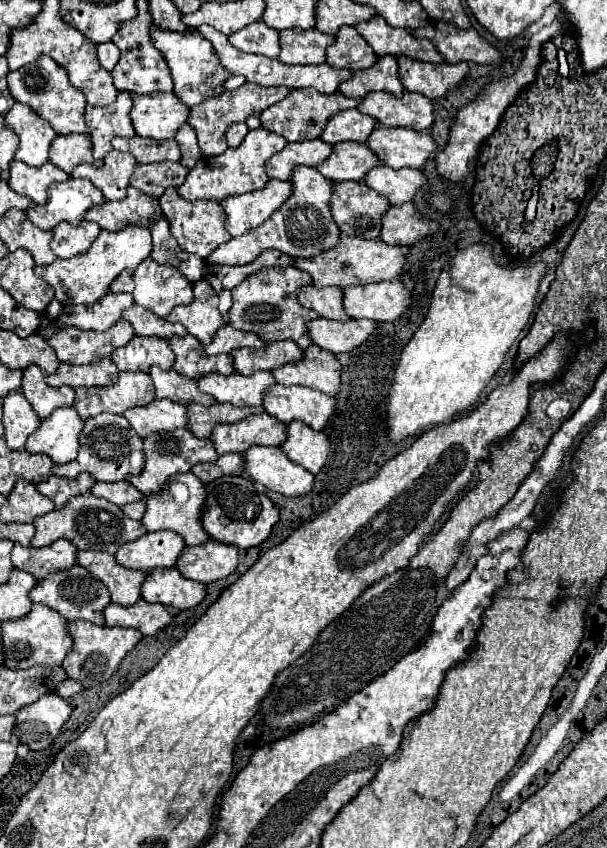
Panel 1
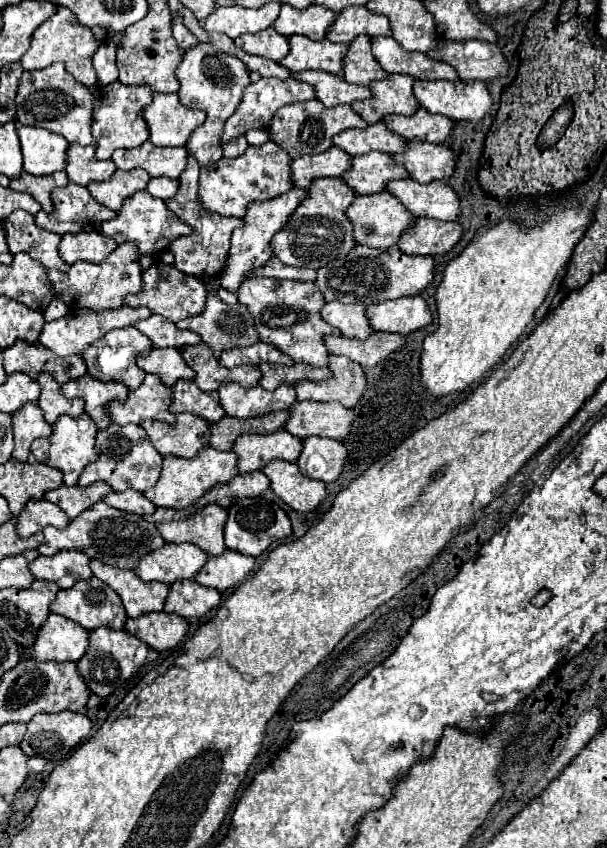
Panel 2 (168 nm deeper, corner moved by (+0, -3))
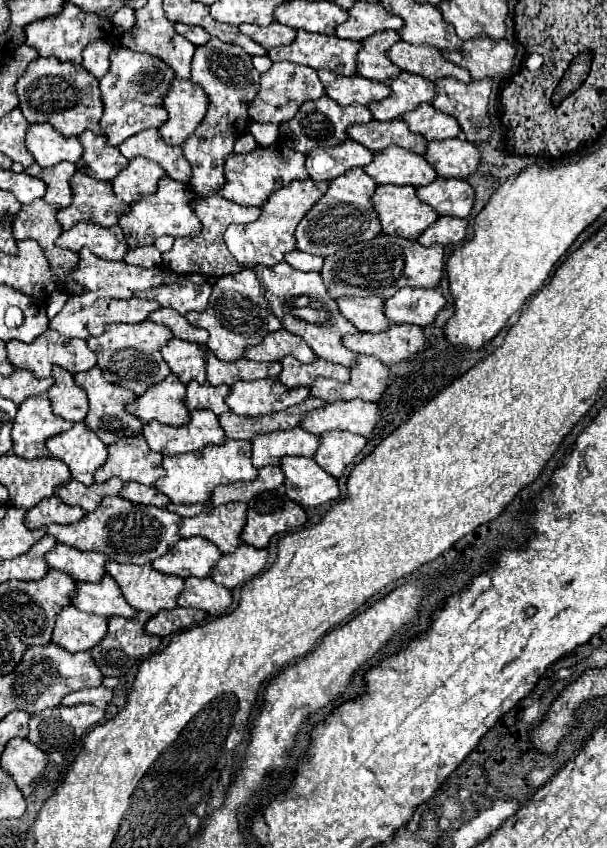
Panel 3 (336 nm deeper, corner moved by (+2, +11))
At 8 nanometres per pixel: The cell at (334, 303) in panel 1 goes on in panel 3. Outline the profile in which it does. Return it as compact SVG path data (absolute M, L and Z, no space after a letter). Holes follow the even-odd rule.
M342 296L336 300L340 312L362 332L382 332L390 328L390 320L384 316L384 300L378 296Z

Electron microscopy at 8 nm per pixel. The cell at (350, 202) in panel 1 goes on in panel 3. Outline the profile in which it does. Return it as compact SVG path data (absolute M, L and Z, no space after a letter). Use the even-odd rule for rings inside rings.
M378 186L372 202L388 236L416 240L438 220L438 214L416 198L414 186Z

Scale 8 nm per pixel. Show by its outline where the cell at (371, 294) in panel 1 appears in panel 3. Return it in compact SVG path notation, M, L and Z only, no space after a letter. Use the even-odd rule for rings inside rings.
M402 288L386 300L386 318L394 324L428 326L446 306L446 298L436 288Z

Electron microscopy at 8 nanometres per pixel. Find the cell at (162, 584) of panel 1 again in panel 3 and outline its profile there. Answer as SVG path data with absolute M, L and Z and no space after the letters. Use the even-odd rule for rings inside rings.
M186 578L186 586L178 598L182 608L198 608L208 614L222 614L232 604L232 592L214 584L212 578Z

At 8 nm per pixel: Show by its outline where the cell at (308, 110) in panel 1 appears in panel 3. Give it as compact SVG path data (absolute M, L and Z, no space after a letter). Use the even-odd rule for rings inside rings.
M322 96L320 100L310 100L304 102L298 110L298 114L290 120L280 124L280 142L284 142L288 148L298 150L302 154L310 154L312 148L330 148L330 146L338 146L342 142L348 140L348 126L352 124L366 124L370 122L374 116L370 114L370 110L362 108L362 106L338 106L332 98Z

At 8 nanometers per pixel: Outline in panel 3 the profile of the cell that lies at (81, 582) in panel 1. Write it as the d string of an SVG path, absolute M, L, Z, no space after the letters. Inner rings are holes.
M104 576L100 582L94 584L78 584L72 604L82 612L100 614L106 618L134 618L136 614L136 610L122 596L120 586L116 586L116 580L112 576Z

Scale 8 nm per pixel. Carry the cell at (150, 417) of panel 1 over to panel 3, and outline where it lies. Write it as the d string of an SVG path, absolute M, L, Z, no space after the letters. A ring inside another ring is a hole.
M194 410L192 422L186 426L146 422L142 434L146 438L146 444L164 456L196 452L208 444L222 444L226 440L218 416L210 410Z

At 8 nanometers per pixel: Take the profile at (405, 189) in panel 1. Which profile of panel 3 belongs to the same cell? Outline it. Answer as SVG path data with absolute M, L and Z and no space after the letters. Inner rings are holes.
M438 178L416 190L418 198L432 206L440 216L466 218L474 206L474 188L466 180Z

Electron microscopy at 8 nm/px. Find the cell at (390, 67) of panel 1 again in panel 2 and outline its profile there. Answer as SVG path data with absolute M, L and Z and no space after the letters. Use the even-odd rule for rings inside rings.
M390 74L390 78L374 80L370 88L372 98L356 100L352 108L368 122L380 122L384 116L390 114L404 114L410 116L416 112L418 102L412 96L412 76L406 74Z

